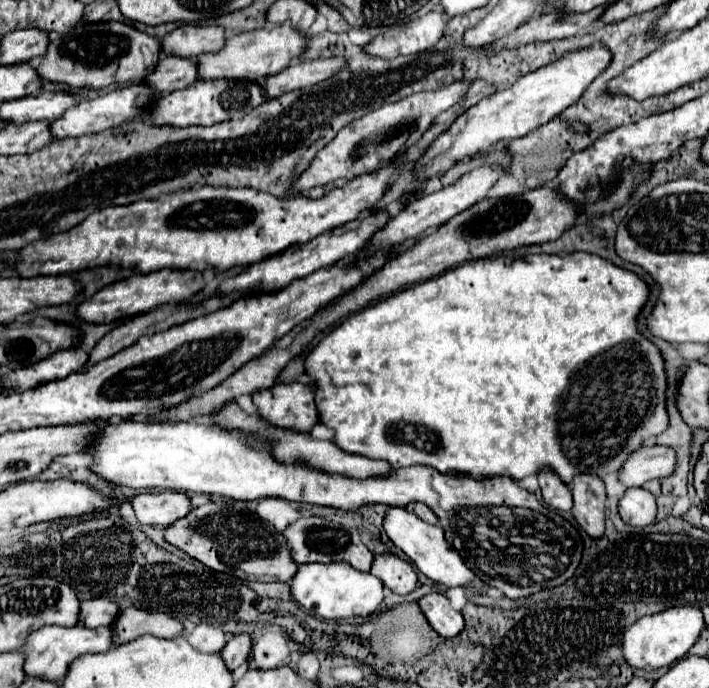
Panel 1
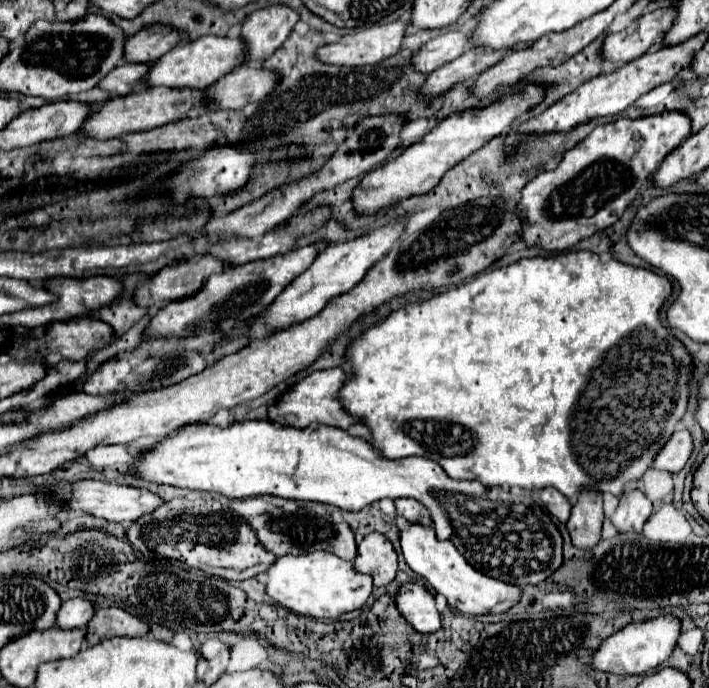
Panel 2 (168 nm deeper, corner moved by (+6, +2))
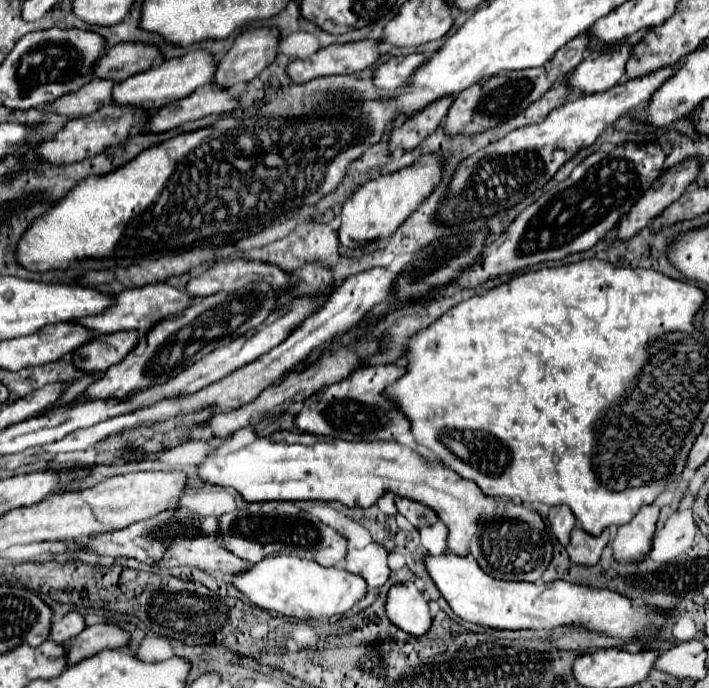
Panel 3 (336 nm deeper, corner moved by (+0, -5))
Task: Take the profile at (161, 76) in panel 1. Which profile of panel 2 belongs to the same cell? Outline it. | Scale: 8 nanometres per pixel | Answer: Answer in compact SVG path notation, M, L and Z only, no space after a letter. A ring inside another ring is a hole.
M120 61L100 83L98 87L108 91L110 95L118 93L130 93L130 89L138 87L138 77L148 69L148 65L126 65L126 61Z

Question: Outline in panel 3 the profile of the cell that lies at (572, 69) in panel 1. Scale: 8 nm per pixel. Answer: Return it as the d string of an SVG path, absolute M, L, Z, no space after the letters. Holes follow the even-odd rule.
M422 154L412 166L406 166L394 174L378 176L360 186L348 202L342 206L342 226L338 230L340 244L346 248L360 248L372 240L392 236L396 228L434 192L442 182L444 158L438 154Z

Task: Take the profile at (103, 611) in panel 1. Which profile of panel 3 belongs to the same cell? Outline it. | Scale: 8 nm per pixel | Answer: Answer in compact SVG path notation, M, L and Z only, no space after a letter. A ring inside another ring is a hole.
M68 612L66 616L62 616L58 622L52 624L52 630L50 630L50 638L58 644L78 636L82 630L86 628L86 622L84 622L84 616L80 612Z

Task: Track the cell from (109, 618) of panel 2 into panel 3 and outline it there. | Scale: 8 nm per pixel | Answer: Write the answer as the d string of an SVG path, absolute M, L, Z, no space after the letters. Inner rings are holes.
M96 624L84 628L80 636L68 640L68 644L64 646L68 650L68 664L76 664L84 658L94 656L104 648L126 650L128 644L130 644L130 632L126 632L124 628L114 624Z

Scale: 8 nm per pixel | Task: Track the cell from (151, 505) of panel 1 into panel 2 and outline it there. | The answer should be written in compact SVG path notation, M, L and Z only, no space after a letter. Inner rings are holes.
M78 481L72 485L72 491L66 493L66 497L70 497L70 501L74 501L74 509L82 509L92 513L94 517L102 517L106 521L114 521L114 523L122 523L128 525L130 521L136 521L138 517L142 517L142 513L150 513L154 511L158 505L162 505L162 499L154 493L150 493L148 489L136 489L136 487L128 487L128 485L116 485L116 483L104 483L104 481Z

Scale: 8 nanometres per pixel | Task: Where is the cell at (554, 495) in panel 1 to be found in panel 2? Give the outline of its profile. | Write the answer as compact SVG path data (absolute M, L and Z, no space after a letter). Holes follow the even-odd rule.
M542 489L540 499L542 499L544 507L548 509L548 513L552 513L560 523L568 521L572 505L570 505L570 501L566 497L562 497L562 493L558 493L556 489Z

